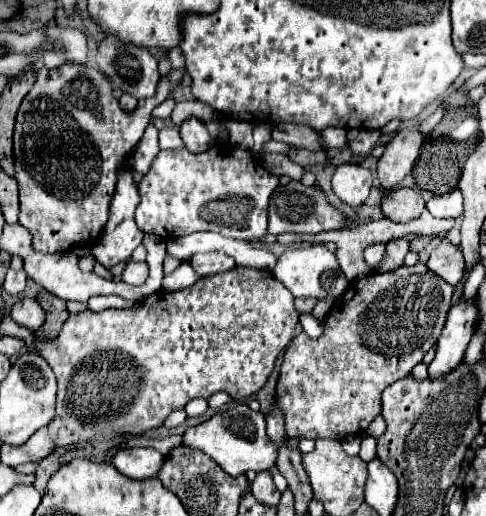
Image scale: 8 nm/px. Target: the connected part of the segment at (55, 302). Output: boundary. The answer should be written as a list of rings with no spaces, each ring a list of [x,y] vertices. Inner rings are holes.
[[[42,290],[38,294],[38,302],[40,306],[46,310],[46,322],[42,324],[44,330],[38,330],[40,338],[52,338],[58,334],[60,326],[64,324],[64,320],[68,318],[68,310],[66,310],[66,300],[56,298],[54,294],[48,294],[46,290]]]

